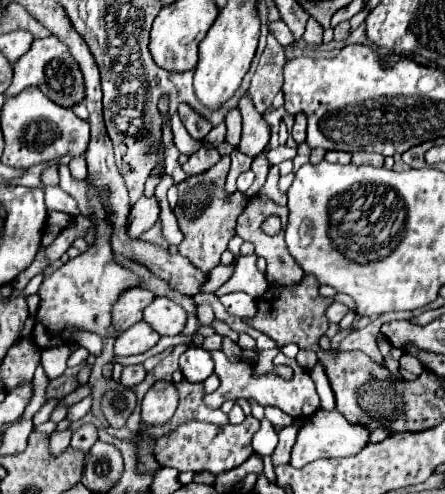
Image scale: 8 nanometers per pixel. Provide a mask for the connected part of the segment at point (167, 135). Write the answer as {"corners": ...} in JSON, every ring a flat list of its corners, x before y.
{"corners":[[165,124,163,128,163,143,166,147,165,152,165,173,170,175,177,184,186,180,189,176,182,171,178,162,180,152,173,142,173,134,169,124]]}

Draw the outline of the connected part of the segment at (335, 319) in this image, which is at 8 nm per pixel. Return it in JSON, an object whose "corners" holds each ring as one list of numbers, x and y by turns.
{"corners":[[333,302,333,304,327,308,327,320,329,320,331,324,339,324,345,314,347,314,347,306,345,306,345,304]]}

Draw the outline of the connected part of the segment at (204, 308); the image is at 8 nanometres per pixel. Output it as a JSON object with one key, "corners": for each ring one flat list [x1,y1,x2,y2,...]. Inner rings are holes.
{"corners":[[202,302,200,304,197,304,196,314,199,321,203,325,211,325,215,320,215,315,209,302]]}

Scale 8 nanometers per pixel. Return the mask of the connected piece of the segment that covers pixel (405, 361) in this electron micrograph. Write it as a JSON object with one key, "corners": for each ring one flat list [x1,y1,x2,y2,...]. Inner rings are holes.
{"corners":[[403,354,401,360,399,360,399,364,401,364,401,368,405,368,407,372,413,372,413,374,417,374,417,376,425,370,423,364,419,362,419,358,415,358,415,356,411,356,411,354]]}

